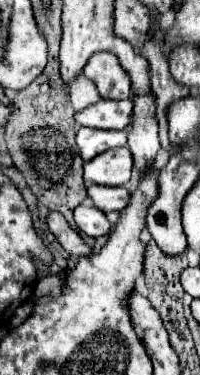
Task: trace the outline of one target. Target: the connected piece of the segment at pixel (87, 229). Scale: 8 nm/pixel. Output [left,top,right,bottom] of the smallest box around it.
[74,204,110,238]

